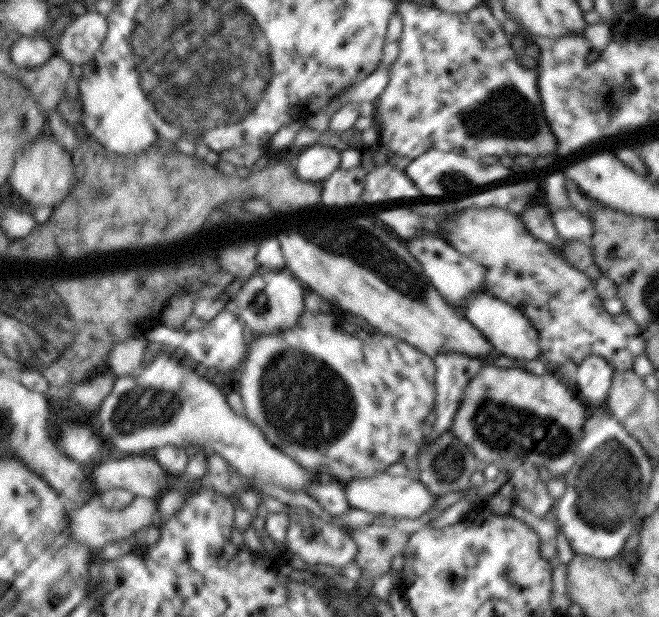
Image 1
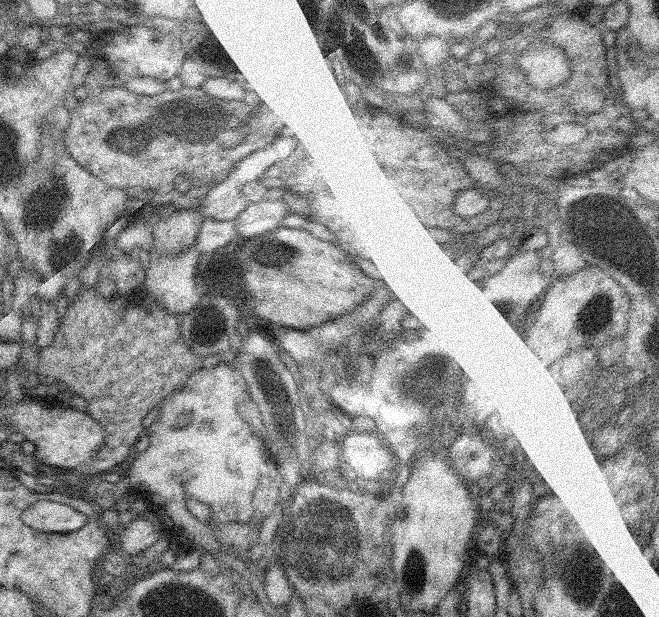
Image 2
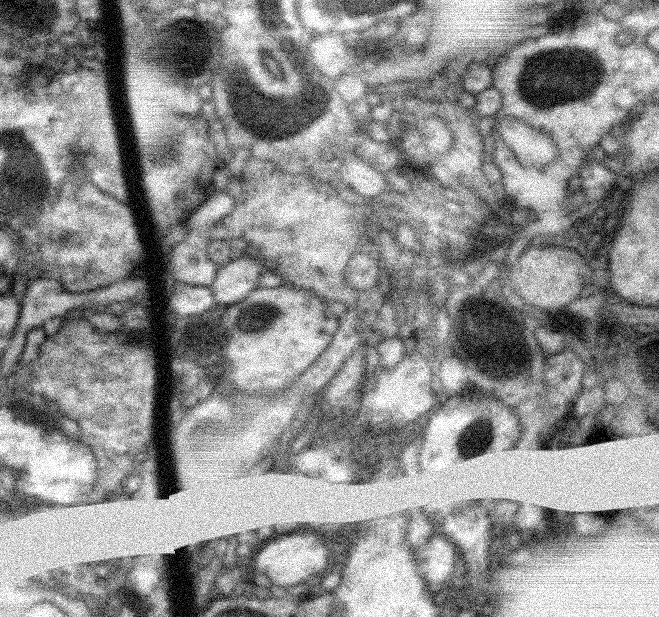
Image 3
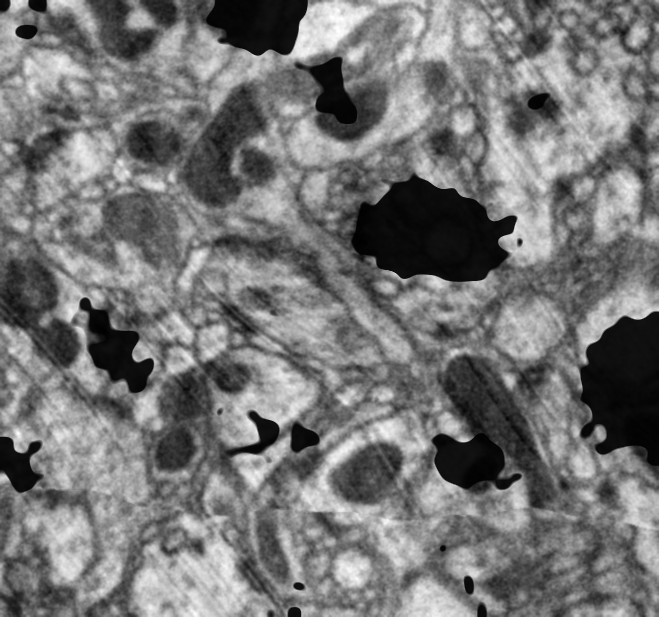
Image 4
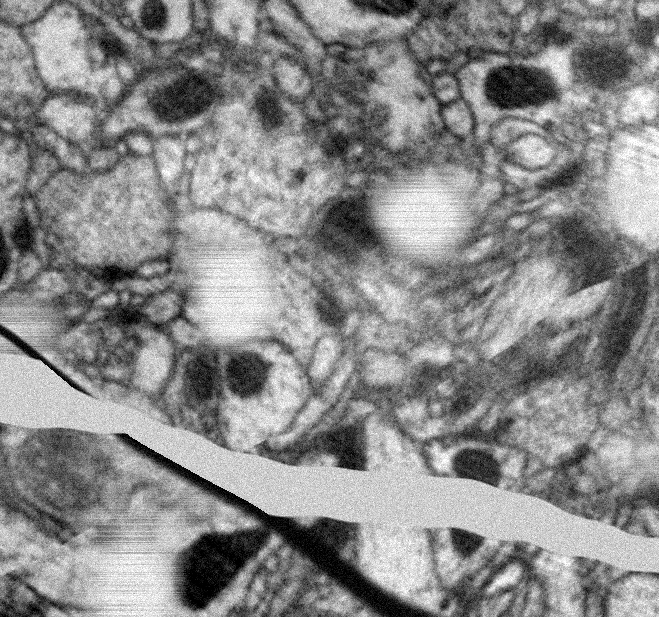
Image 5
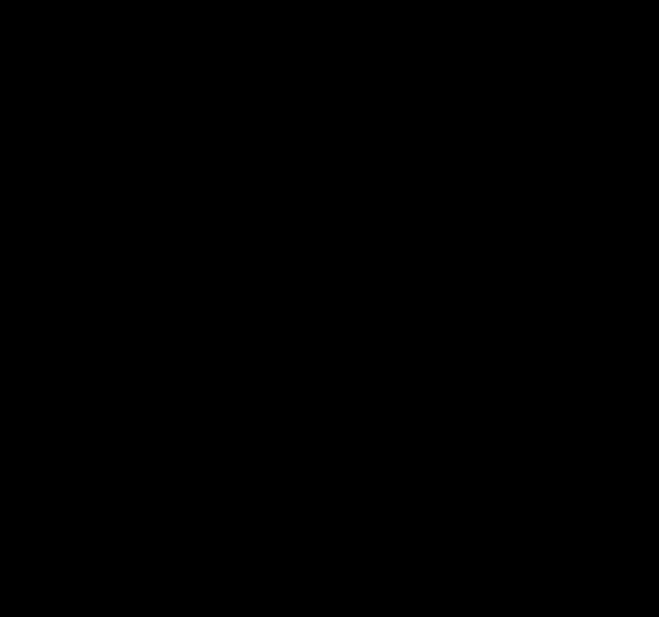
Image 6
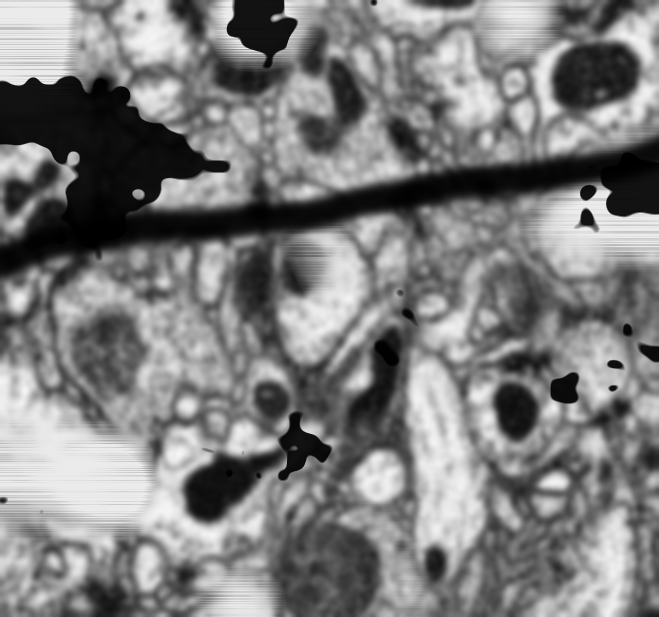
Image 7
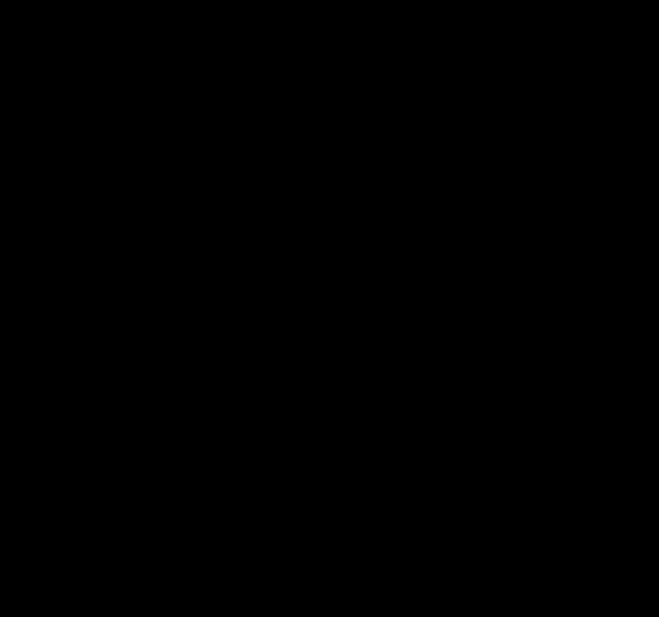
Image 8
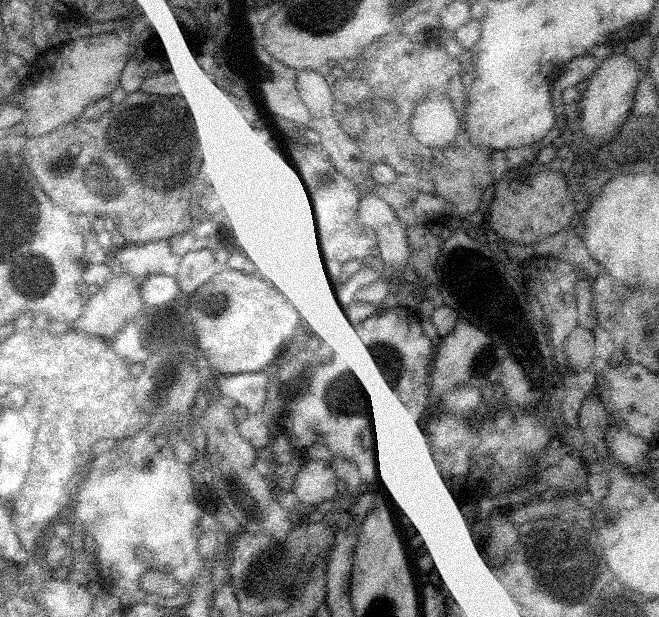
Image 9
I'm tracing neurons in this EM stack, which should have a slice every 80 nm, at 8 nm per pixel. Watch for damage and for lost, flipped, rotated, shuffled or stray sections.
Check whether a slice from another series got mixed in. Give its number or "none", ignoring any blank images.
1

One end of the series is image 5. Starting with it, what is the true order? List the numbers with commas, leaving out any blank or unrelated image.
5, 7, 3, 2, 4, 9

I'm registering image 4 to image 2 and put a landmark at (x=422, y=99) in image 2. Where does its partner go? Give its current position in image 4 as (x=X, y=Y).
(x=292, y=227)

